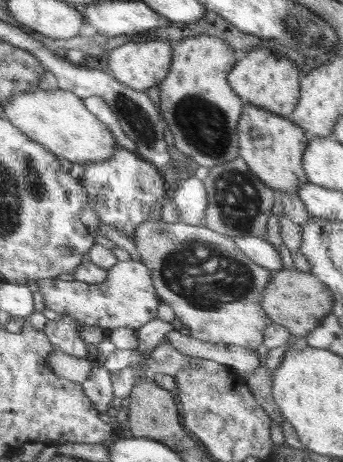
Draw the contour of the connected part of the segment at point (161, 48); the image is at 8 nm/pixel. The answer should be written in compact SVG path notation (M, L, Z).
M141 40L128 42L110 52L108 66L112 77L134 90L148 91L160 85L172 63L172 42Z

